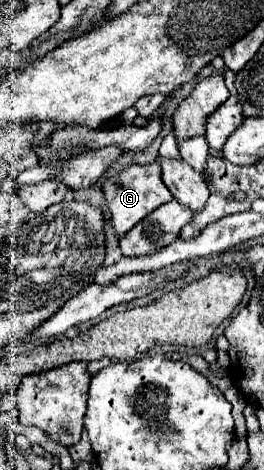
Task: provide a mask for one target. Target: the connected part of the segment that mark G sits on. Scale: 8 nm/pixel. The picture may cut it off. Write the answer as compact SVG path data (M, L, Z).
M151 162L145 166L133 164L129 168L125 168L121 174L115 174L113 178L105 180L103 194L105 194L107 206L111 212L111 220L113 220L113 226L115 226L115 232L119 238L125 236L137 222L141 222L155 208L173 200L173 194L169 194L167 186L161 180L161 166L157 162Z

